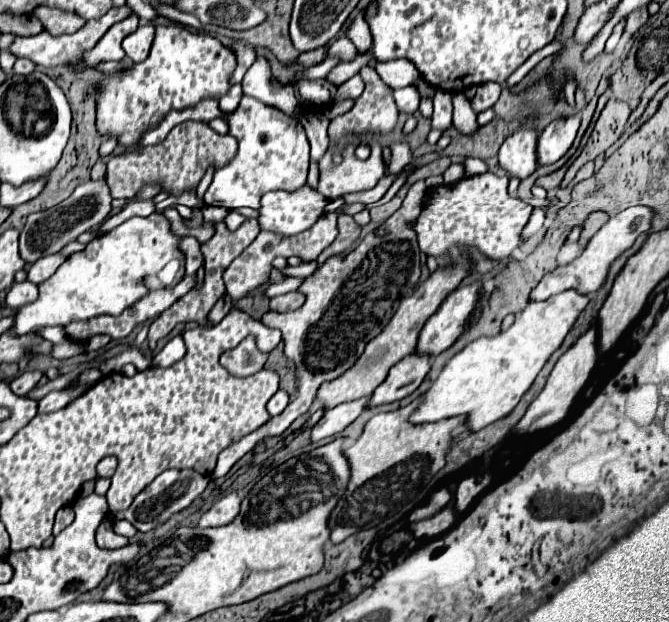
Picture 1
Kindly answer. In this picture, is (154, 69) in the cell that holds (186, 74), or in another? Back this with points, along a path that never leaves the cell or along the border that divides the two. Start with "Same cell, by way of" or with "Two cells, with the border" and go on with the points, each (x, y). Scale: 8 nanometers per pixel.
Same cell, by way of (185, 82)

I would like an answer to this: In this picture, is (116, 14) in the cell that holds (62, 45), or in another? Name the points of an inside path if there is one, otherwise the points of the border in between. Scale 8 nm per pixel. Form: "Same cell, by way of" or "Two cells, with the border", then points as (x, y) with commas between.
Same cell, by way of (61, 43), (67, 40)

